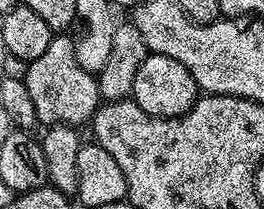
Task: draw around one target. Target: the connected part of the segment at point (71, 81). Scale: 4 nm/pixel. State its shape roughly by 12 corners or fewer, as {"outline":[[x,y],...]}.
{"outline":[[54,34],[24,83],[38,124],[88,124],[98,76]]}

